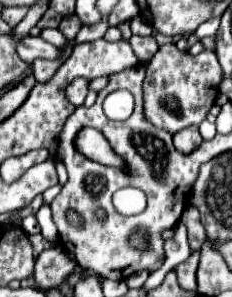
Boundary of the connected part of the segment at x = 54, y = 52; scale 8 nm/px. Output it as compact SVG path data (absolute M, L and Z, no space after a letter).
M25 35L17 41L17 55L29 63L29 57L41 57L41 59L57 59L61 55L59 47L43 41L41 37Z

